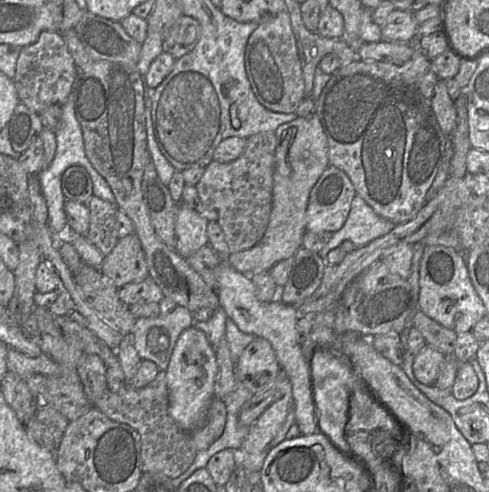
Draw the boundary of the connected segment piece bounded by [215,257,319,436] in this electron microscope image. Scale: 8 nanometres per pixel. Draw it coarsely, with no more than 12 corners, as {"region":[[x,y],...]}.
{"region":[[223,257],[220,307],[244,333],[272,345],[292,385],[300,434],[318,430],[310,362],[297,310],[257,299],[249,275]]}

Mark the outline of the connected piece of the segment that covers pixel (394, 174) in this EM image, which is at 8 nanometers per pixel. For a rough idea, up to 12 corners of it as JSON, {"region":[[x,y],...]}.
{"region":[[356,59],[314,99],[329,164],[395,226],[440,171],[467,174],[467,86],[452,144],[439,78]]}

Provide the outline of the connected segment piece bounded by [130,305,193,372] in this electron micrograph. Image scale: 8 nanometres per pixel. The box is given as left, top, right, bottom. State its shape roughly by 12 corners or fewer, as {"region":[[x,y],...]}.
{"region":[[176,305],[168,315],[135,320],[139,357],[166,372],[180,334],[193,325]]}

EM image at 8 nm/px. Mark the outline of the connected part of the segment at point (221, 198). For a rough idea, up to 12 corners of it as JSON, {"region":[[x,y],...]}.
{"region":[[274,132],[246,138],[196,184],[218,213],[230,254],[266,232]]}

